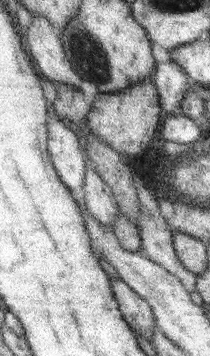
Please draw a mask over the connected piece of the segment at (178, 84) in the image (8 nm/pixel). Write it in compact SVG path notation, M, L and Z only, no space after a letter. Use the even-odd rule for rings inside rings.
M158 62L158 70L152 76L158 92L160 92L160 104L166 118L172 118L174 112L182 114L182 102L188 94L188 74L186 70L174 62Z

